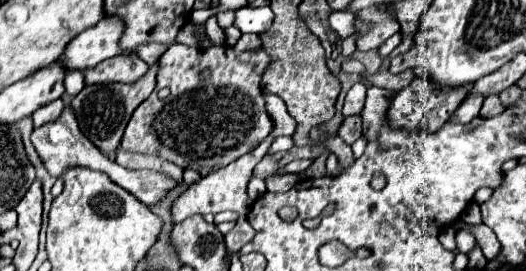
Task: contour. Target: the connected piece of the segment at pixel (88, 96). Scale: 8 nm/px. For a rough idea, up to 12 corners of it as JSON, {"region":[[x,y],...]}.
{"region":[[156,68],[130,86],[92,84],[72,98],[82,132],[118,150],[132,112],[156,86]]}

